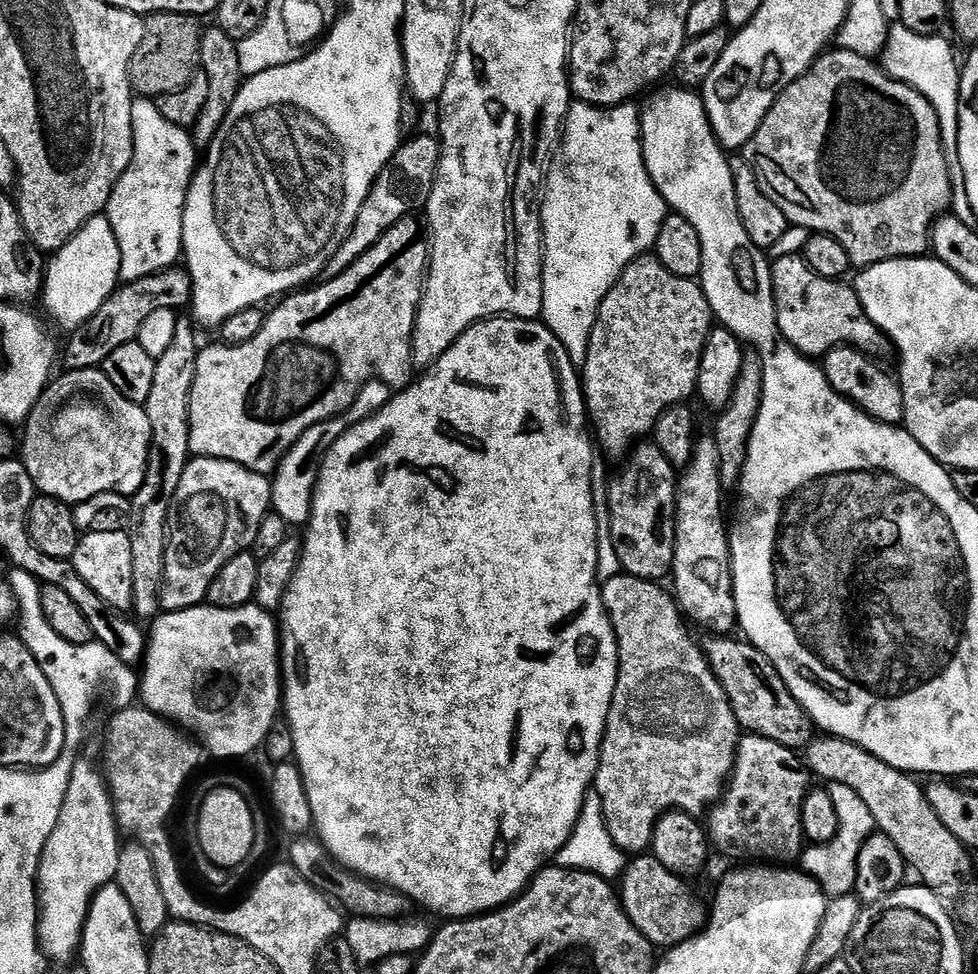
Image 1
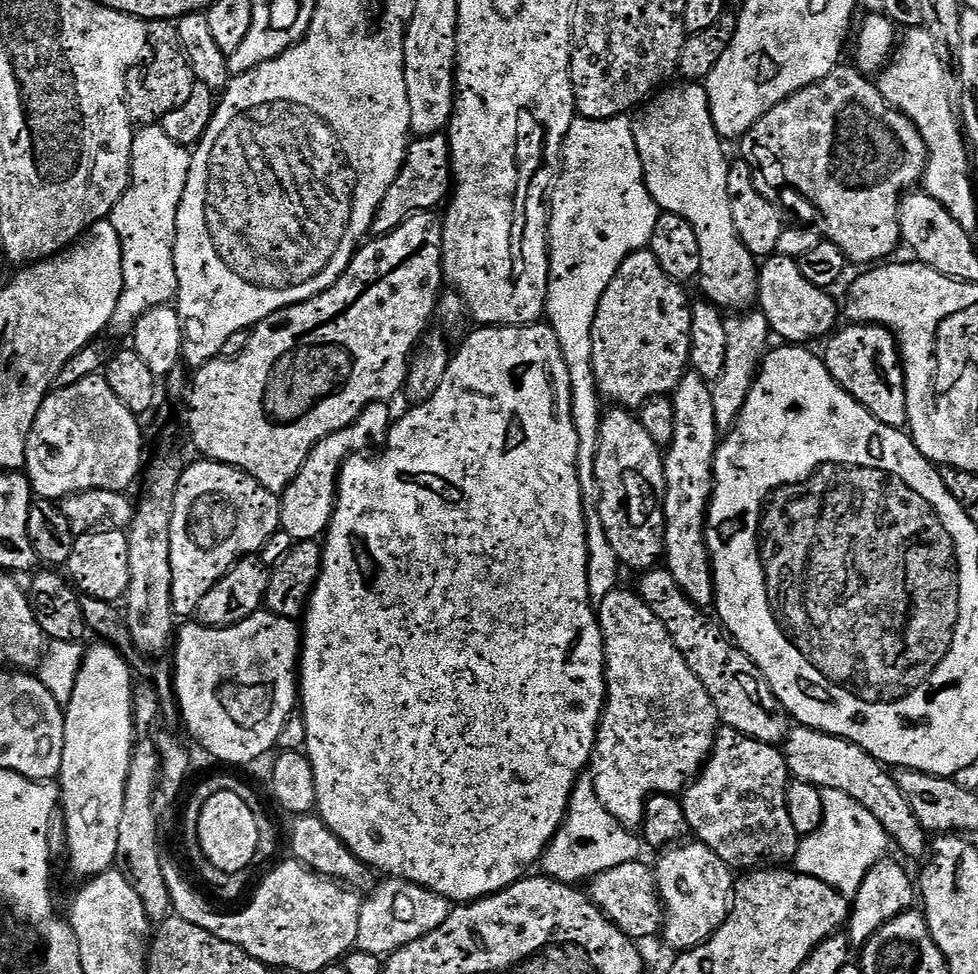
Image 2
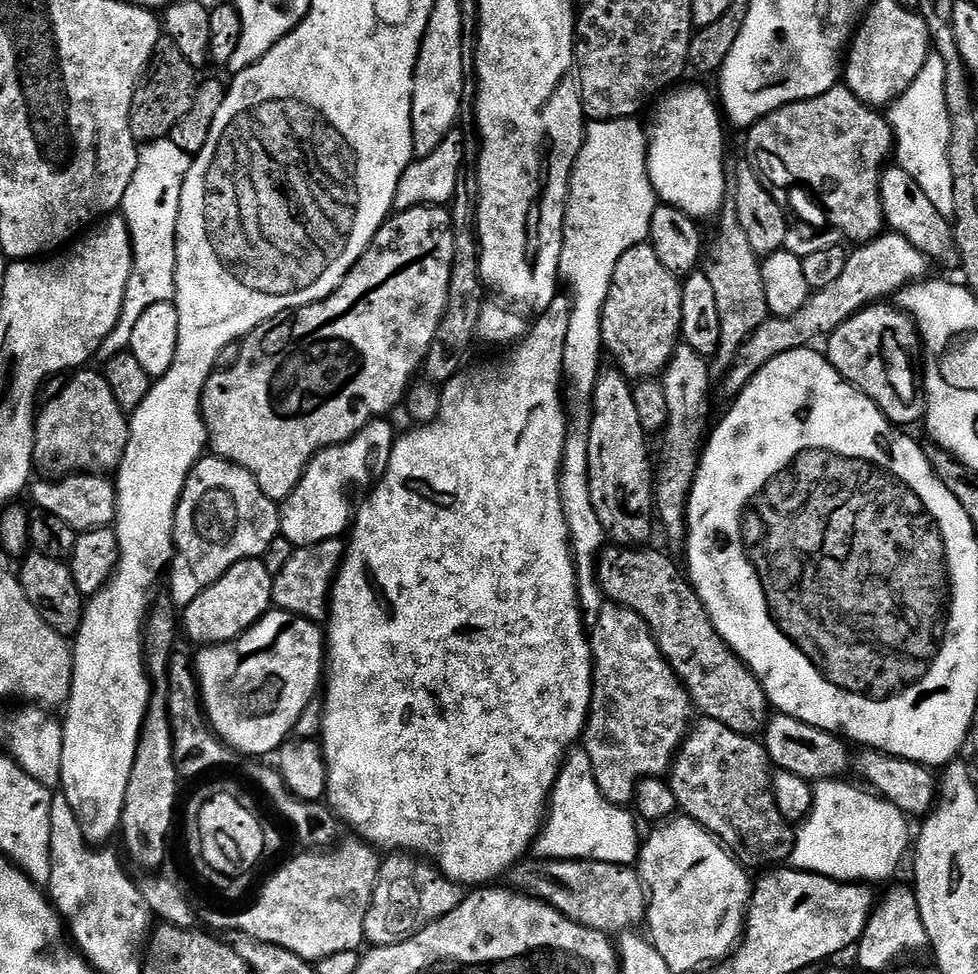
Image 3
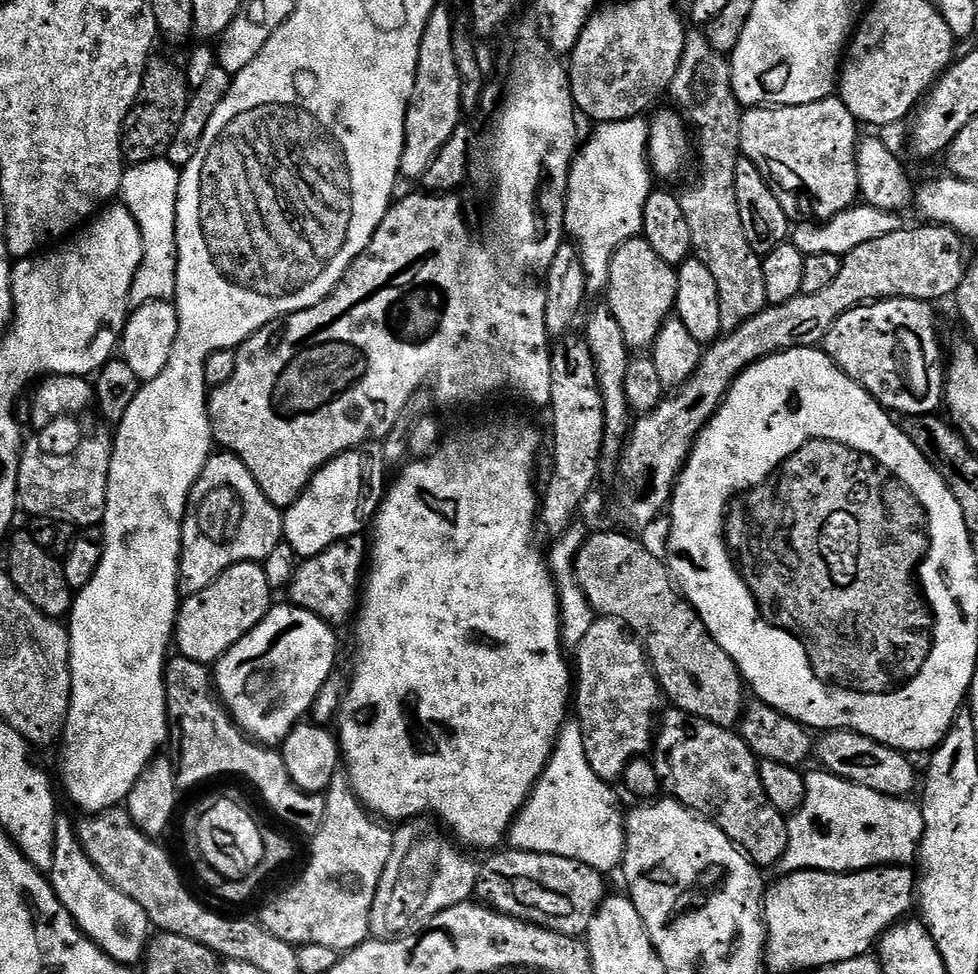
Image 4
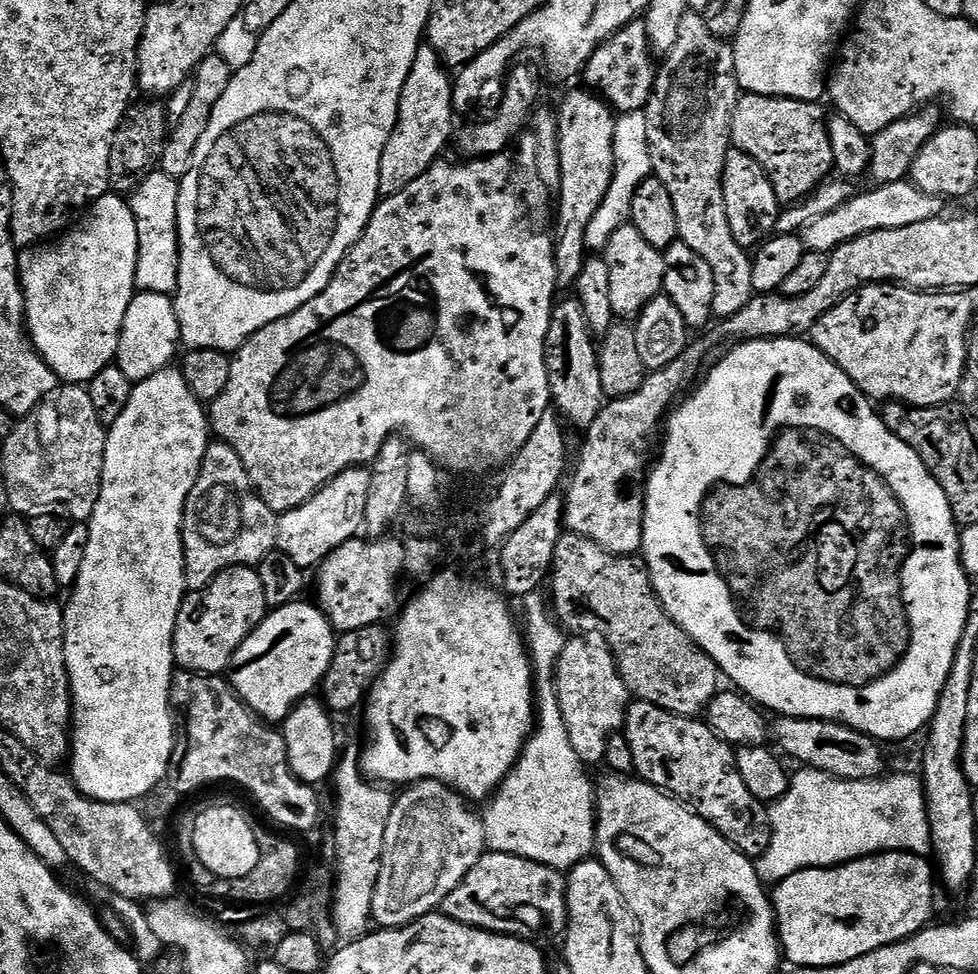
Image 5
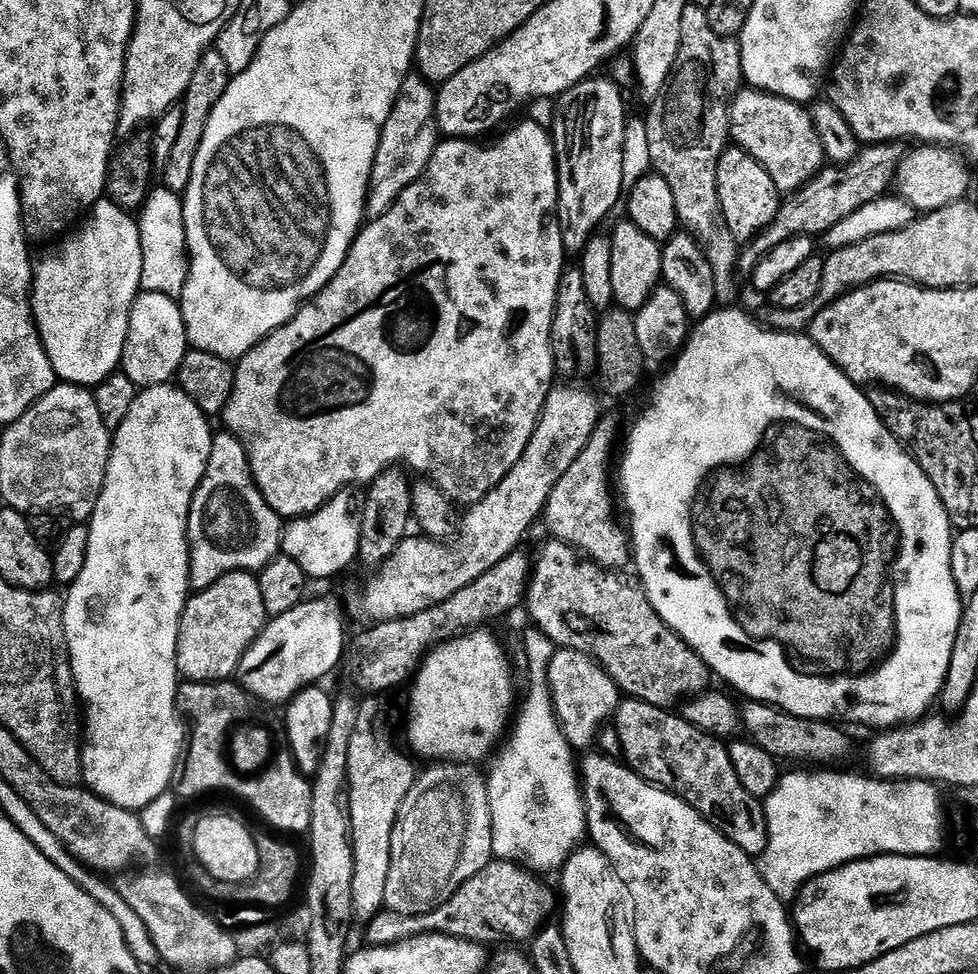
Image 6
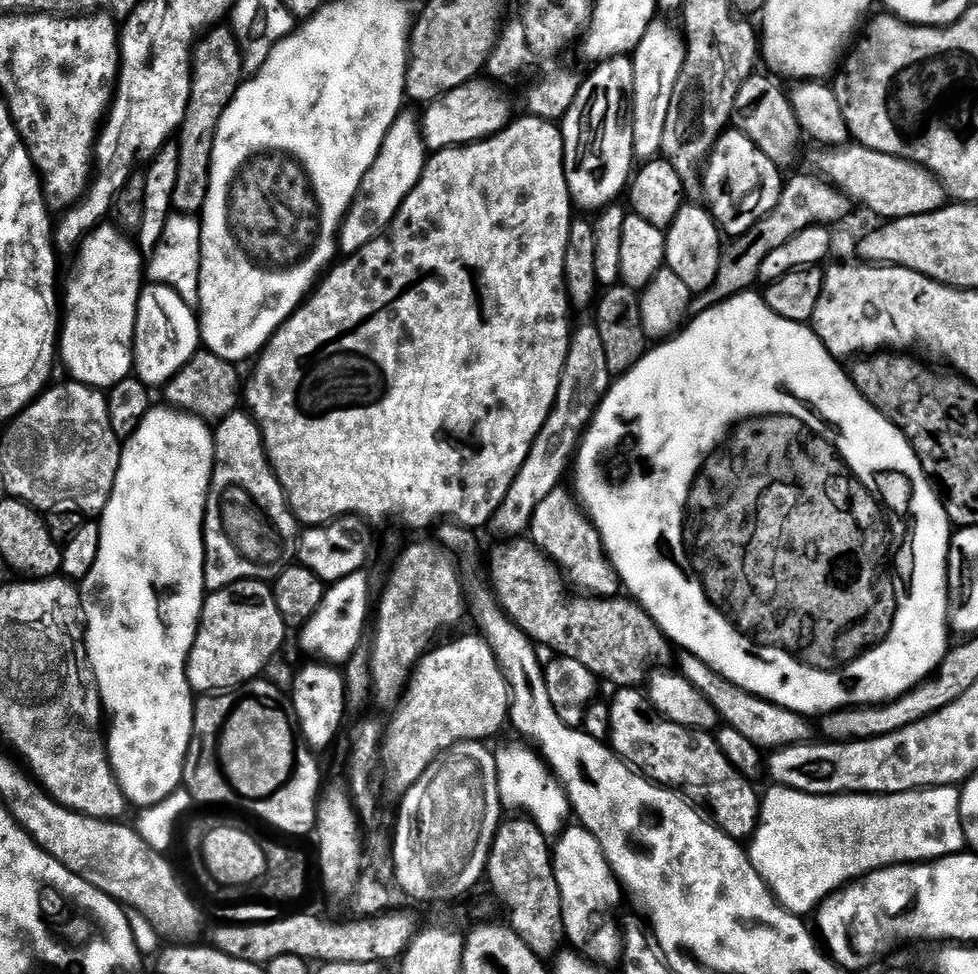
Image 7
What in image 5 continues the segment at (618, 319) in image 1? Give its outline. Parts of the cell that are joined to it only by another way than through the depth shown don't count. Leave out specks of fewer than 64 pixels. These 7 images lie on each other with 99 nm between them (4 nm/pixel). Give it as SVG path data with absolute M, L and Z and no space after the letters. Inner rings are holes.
M631 222L624 224L610 238L606 249L606 259L610 270L610 300L613 313L620 318L639 317L640 311L661 295L664 287L664 252L650 246L646 238Z

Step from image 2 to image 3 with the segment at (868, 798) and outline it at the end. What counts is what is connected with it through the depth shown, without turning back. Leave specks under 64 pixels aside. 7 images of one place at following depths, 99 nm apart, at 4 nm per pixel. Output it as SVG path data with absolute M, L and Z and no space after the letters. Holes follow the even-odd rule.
M773 715L762 733L762 743L768 749L768 759L779 771L798 774L798 778L806 778L809 782L835 780L843 777L843 772L850 768L849 745L843 739L795 720L793 716Z

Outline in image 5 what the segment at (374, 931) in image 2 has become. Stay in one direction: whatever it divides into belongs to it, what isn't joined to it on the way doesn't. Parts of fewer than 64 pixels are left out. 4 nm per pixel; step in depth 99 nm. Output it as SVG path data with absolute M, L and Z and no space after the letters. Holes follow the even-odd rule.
M421 780L411 785L408 800L412 805L404 816L404 825L396 836L396 845L391 845L392 869L387 869L381 883L376 886L372 899L372 918L381 929L405 928L431 912L437 911L444 900L466 878L468 871L474 867L486 851L484 821L481 813L471 812L469 801L461 796L455 788L440 780Z

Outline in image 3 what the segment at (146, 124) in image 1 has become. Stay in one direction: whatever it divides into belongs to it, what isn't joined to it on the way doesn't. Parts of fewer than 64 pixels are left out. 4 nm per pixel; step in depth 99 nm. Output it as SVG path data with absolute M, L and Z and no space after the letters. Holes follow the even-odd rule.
M171 138L155 140L153 144L145 144L140 148L138 170L134 170L134 178L130 178L130 187L126 189L126 198L122 205L122 215L132 235L132 273L126 286L126 294L122 302L122 314L114 326L114 330L102 342L98 356L101 361L112 360L120 352L129 351L130 334L134 334L134 325L138 318L150 310L150 306L170 304L176 299L176 227L180 213L182 186L186 174L192 171L193 157L187 156L178 146L174 146Z

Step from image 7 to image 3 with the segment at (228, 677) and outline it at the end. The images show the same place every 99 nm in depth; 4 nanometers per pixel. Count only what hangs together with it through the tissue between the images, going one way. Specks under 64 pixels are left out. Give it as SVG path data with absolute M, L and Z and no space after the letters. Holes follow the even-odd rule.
M260 558L243 560L230 566L230 570L226 570L226 574L218 578L218 582L202 590L202 594L198 594L194 602L183 608L182 632L185 632L196 646L231 644L247 628L253 628L273 607L272 577Z

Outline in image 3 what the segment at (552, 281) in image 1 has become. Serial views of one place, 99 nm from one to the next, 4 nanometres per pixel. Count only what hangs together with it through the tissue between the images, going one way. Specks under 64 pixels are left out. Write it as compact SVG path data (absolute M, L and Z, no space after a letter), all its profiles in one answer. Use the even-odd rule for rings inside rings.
M636 118L626 120L597 120L587 125L584 134L584 145L572 168L572 178L568 182L568 203L564 206L564 241L560 255L560 276L568 283L567 291L572 297L572 325L566 334L566 350L564 351L564 375L567 387L572 387L572 396L580 405L570 412L570 431L564 447L564 465L560 467L559 490L563 502L563 513L566 514L568 534L571 538L573 560L576 564L576 584L579 586L580 611L584 614L585 627L596 625L606 600L596 578L596 565L599 554L605 547L607 536L602 522L594 510L590 498L590 426L592 410L588 403L592 399L592 391L596 379L602 371L602 310L606 306L606 298L610 294L610 282L614 274L614 266L618 266L618 258L626 254L634 246L648 240L648 231L654 210L658 207L658 197L648 177L648 138L641 121Z

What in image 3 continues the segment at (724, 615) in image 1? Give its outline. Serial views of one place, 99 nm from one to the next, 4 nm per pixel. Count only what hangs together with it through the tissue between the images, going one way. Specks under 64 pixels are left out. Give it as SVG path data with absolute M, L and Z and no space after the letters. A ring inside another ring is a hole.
M679 343L662 373L662 385L668 403L669 416L664 438L664 465L659 465L654 482L654 512L664 523L672 540L683 541L686 536L688 495L694 486L700 465L702 449L706 443L708 424L708 395L712 392L712 372L708 369L709 357L698 354L689 344Z

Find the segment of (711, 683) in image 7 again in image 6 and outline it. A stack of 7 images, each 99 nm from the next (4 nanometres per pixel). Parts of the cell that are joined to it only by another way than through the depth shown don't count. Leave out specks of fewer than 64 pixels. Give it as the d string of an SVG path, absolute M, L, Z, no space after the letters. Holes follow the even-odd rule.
M759 702L745 703L742 708L743 731L762 750L766 750L777 761L784 760L814 760L832 766L835 760L844 760L852 748L852 740L843 732L843 727L827 720L807 720L801 716L791 716L783 708L775 704L761 704ZM746 705L746 706L745 706ZM836 727L836 728L835 728Z

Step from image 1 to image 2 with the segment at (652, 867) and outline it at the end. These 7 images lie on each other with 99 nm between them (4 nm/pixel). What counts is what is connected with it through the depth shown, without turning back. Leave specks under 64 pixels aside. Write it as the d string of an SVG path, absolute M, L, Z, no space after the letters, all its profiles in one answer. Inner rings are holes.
M639 859L628 861L624 865L598 873L590 880L590 895L594 903L612 923L617 924L631 940L637 942L643 942L655 932L657 935L664 922L660 893L656 891L656 877L653 869L642 863Z

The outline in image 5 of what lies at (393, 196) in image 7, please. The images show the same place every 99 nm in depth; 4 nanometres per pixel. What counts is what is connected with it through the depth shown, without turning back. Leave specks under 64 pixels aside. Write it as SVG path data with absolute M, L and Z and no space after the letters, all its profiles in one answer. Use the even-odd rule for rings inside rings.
M421 43L418 54L414 58L414 66L406 78L406 86L402 86L398 118L390 134L390 142L386 142L386 150L382 150L380 191L384 196L393 196L406 186L410 186L414 178L418 178L427 168L436 163L443 153L440 151L447 146L448 139L451 136L453 139L453 83L453 77L442 63L440 55L434 51L431 44Z

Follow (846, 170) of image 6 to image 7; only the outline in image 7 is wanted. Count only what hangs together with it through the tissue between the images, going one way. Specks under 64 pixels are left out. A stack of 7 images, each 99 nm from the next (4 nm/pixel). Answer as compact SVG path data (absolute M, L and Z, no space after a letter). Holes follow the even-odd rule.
M792 176L789 180L787 177L780 189L778 206L774 206L770 214L766 214L754 226L750 226L746 234L729 239L723 245L718 262L718 278L714 278L707 292L693 295L691 306L693 313L704 312L715 304L721 304L738 294L749 291L755 285L752 283L760 280L760 267L762 262L766 262L766 254L790 242L794 234L807 228L833 226L832 224L846 219L851 214L852 208L854 209L852 197L827 179L817 176Z

